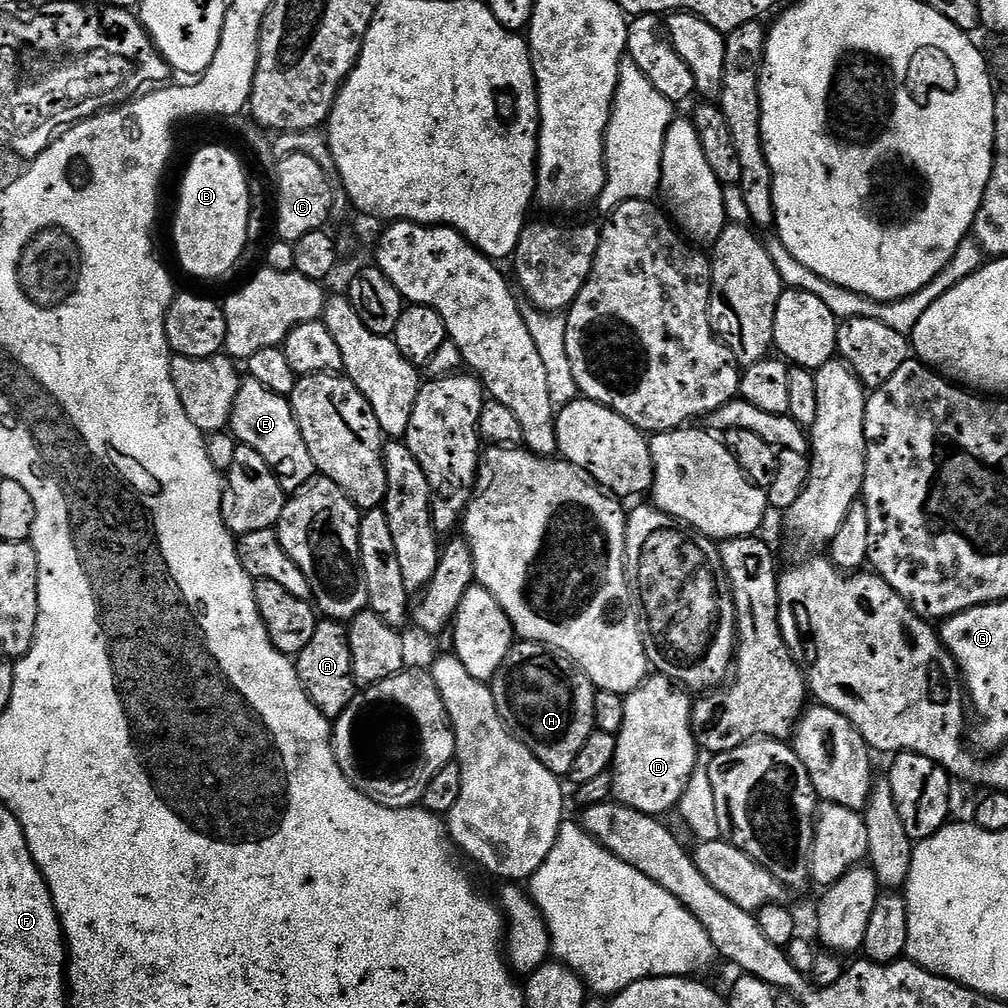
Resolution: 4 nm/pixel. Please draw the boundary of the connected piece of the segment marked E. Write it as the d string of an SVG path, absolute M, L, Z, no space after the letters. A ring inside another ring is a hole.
M245 379L238 390L238 398L234 398L230 431L239 443L250 446L250 450L258 450L258 454L266 458L266 462L276 471L285 493L299 493L313 483L317 475L316 463L306 446L306 438L302 438L302 430L294 418L289 397L274 394L274 390L266 390L262 382Z

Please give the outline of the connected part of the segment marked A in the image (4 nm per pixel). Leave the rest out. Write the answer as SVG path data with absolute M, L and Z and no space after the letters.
M321 619L314 630L314 638L310 638L306 650L295 657L294 663L298 678L316 709L329 718L342 715L358 691L357 682L352 677L347 627L338 620Z

